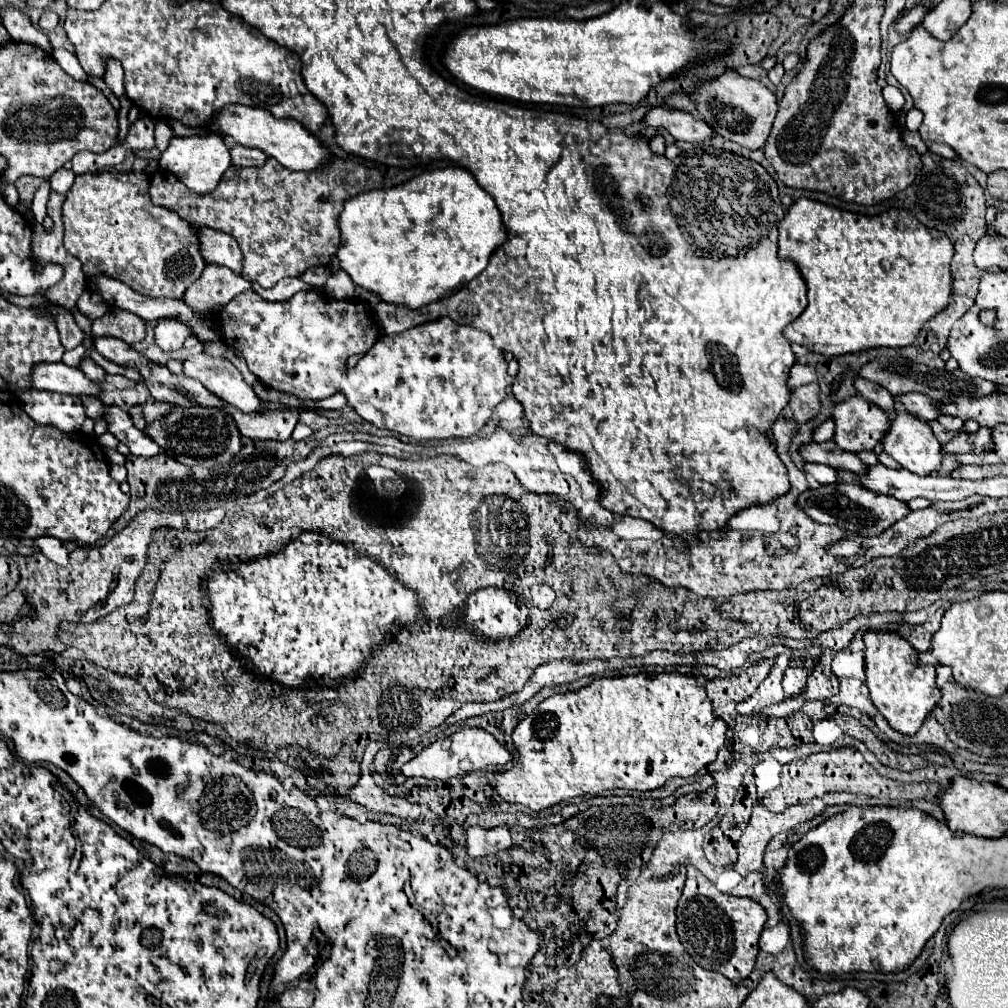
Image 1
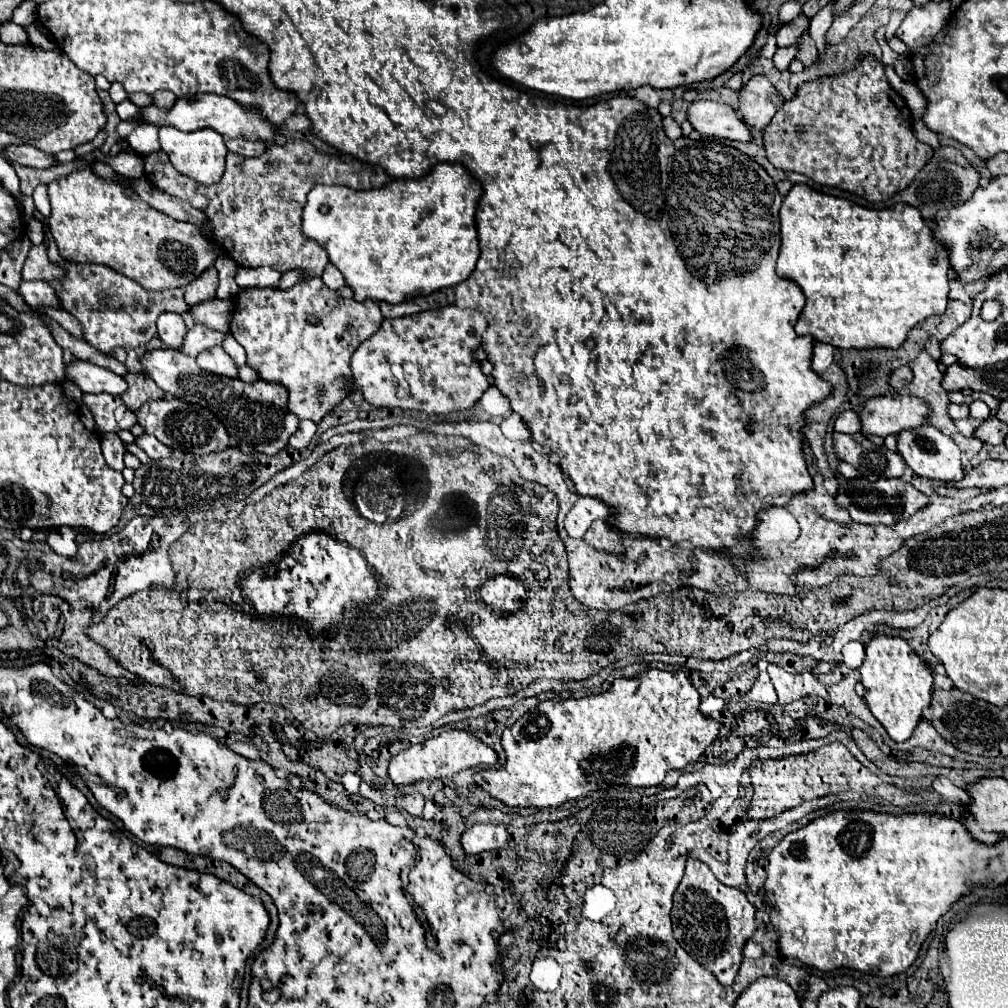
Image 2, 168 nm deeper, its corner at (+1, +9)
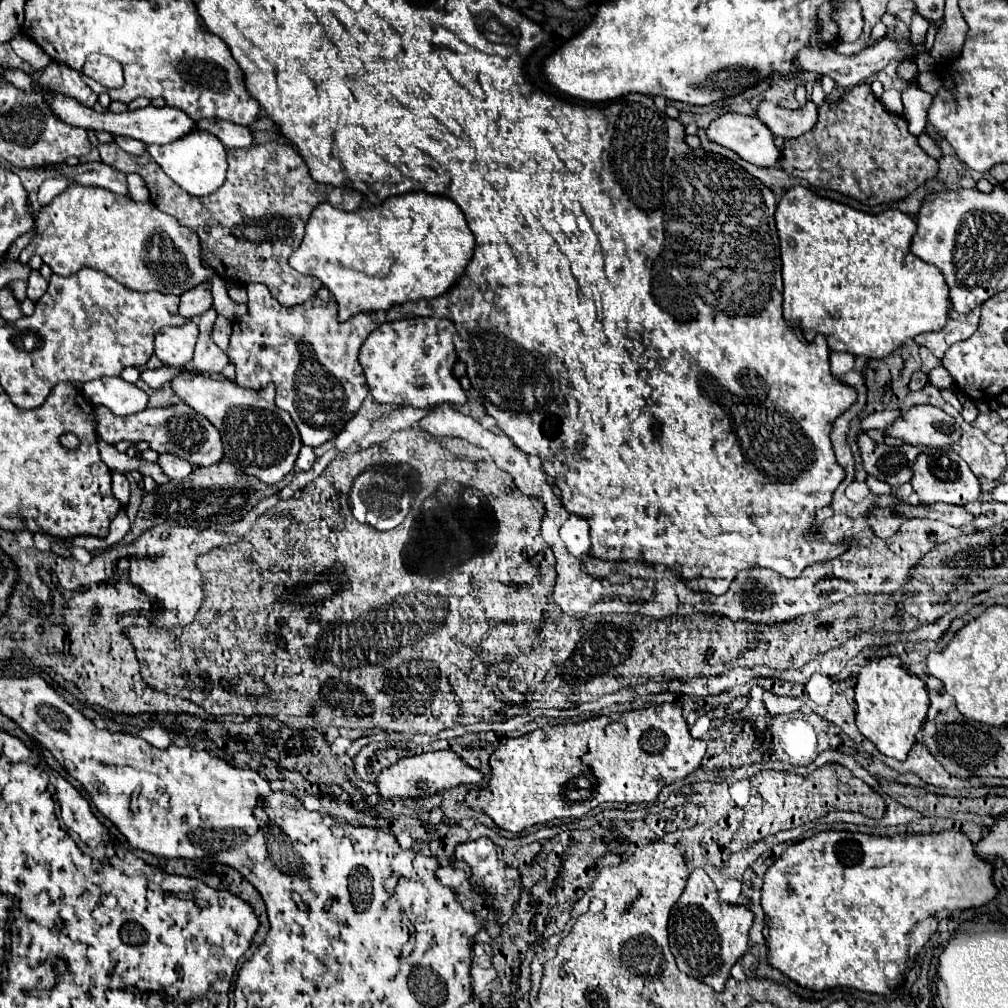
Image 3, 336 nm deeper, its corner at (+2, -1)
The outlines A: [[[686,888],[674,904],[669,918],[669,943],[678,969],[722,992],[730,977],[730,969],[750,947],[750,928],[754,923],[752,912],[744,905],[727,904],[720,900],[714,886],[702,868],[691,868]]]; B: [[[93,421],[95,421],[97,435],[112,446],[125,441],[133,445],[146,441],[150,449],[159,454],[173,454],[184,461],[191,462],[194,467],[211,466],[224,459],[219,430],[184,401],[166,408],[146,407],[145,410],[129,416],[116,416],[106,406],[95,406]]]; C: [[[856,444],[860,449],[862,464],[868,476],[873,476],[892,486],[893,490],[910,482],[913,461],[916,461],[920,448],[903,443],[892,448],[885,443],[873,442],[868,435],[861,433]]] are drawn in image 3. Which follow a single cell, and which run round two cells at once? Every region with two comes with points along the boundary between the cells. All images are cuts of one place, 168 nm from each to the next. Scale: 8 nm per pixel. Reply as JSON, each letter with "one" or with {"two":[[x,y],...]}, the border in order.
{"A":"one","B":"one","C":"one"}

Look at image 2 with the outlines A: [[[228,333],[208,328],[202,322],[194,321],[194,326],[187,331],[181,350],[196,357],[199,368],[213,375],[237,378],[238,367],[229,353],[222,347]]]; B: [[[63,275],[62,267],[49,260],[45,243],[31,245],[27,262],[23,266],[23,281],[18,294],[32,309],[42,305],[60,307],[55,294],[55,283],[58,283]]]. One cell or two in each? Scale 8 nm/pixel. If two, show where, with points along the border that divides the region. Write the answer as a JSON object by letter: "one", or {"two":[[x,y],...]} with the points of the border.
{"A":{"two":[[221,345],[217,344],[208,347],[195,356]]},"B":{"two":[[23,281],[43,279],[54,284]]}}

